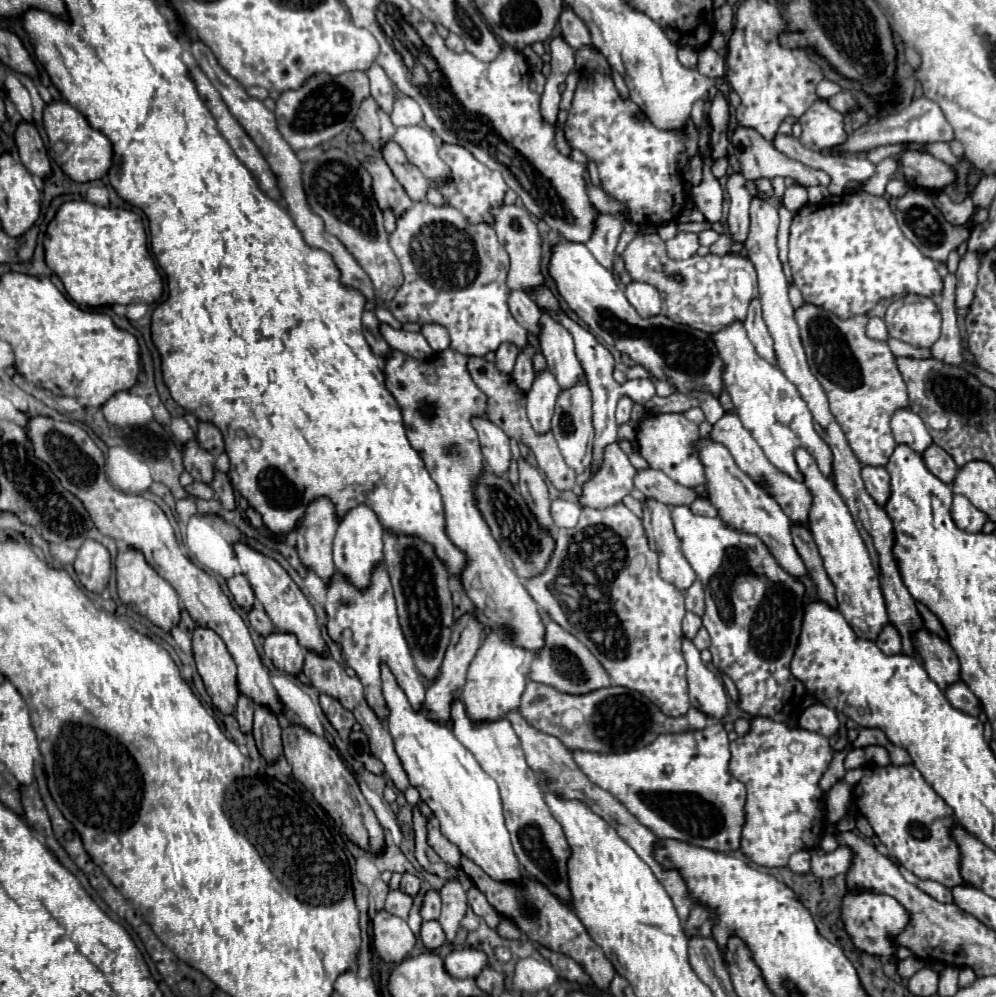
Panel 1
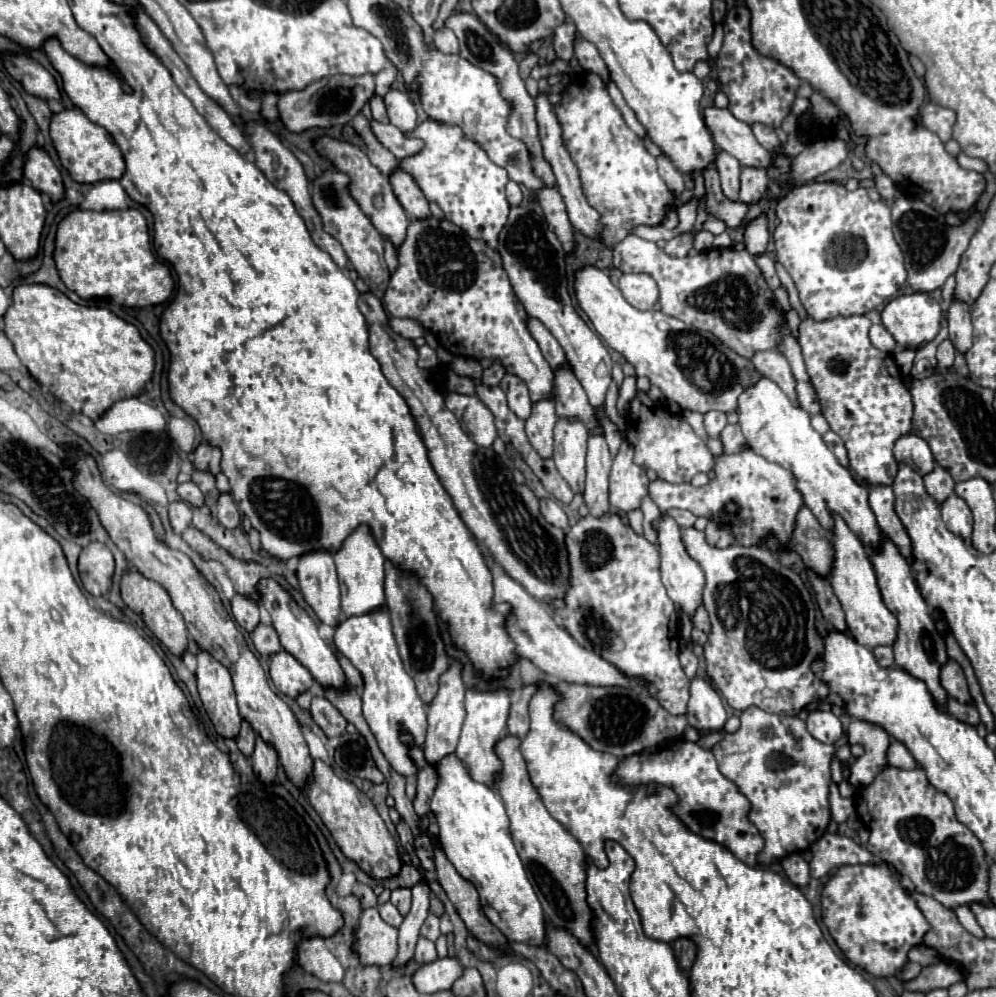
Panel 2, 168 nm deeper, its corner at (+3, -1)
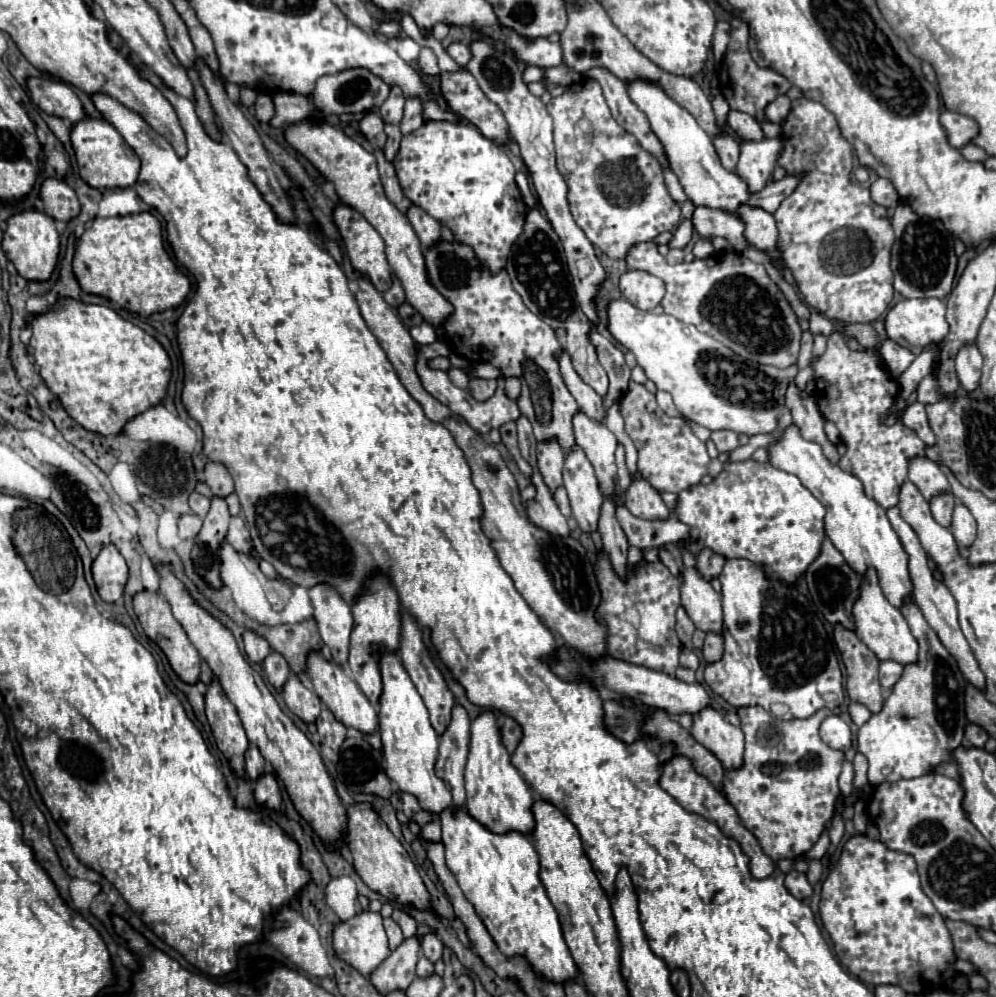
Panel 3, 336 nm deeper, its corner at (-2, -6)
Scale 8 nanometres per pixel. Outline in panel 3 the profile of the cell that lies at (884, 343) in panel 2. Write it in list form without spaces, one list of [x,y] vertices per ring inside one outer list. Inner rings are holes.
[[[888,338],[884,340],[880,352],[882,352],[882,358],[884,358],[884,362],[886,362],[886,366],[894,378],[898,378],[916,358],[914,352],[910,352],[908,348],[904,348],[904,346],[888,340]]]

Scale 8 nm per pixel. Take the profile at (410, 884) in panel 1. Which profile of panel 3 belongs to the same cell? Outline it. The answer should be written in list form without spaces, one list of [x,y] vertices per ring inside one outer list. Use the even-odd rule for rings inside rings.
[[[396,908],[396,910],[394,910],[392,918],[394,918],[394,922],[398,922],[398,926],[400,926],[400,930],[402,930],[404,938],[410,938],[410,936],[414,936],[414,934],[416,934],[416,922],[414,922],[414,918],[412,918],[412,916],[408,916],[406,912],[402,912],[400,908]]]

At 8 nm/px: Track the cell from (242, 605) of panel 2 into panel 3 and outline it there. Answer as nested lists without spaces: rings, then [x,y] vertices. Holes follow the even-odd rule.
[[[244,632],[244,652],[254,664],[262,664],[264,658],[270,654],[270,646],[264,638],[254,632]]]

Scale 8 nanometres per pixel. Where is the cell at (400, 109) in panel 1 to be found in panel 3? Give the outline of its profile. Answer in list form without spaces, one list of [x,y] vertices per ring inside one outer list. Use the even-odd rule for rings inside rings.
[[[394,86],[390,90],[390,96],[386,98],[386,102],[378,108],[380,118],[390,124],[400,124],[402,114],[404,114],[404,102],[406,102],[406,98],[404,98],[402,90],[398,86]]]

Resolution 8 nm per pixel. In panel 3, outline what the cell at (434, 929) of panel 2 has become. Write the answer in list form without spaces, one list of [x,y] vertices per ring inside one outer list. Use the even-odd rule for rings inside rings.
[[[426,934],[426,936],[424,936],[424,940],[422,940],[422,952],[424,952],[426,958],[430,958],[430,962],[440,960],[442,950],[444,950],[444,946],[442,946],[442,942],[436,938],[436,934]]]

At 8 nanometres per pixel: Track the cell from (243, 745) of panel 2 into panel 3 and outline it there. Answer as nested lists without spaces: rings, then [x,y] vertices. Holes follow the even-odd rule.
[[[250,746],[246,752],[246,772],[250,782],[256,782],[266,772],[266,760],[256,746]]]

